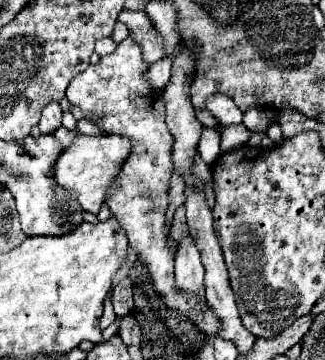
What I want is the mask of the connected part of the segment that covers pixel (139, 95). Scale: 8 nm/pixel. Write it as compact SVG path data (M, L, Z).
M129 36L125 42L117 46L117 50L109 56L103 56L95 66L89 66L85 72L75 76L67 88L67 100L73 106L79 106L85 116L103 114L103 118L93 118L107 134L123 134L133 142L133 154L123 164L115 188L107 198L107 206L113 216L125 228L131 248L145 262L153 276L153 286L163 298L163 302L181 312L193 324L197 324L207 336L215 336L219 322L211 308L203 316L195 314L195 300L179 290L173 284L173 254L167 248L167 232L165 232L165 212L167 212L167 188L173 172L171 166L171 150L173 136L165 124L165 104L157 90L149 86L145 80L147 64L141 58L139 44Z

